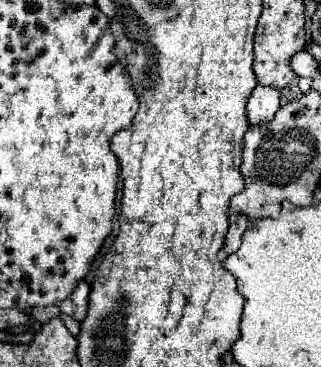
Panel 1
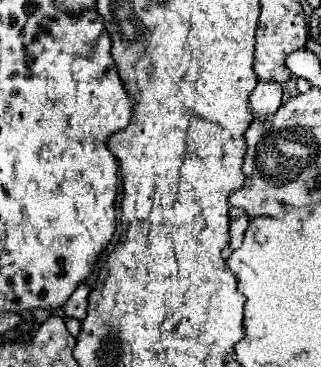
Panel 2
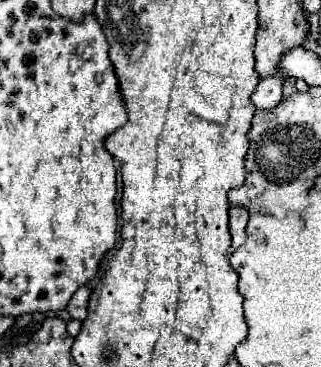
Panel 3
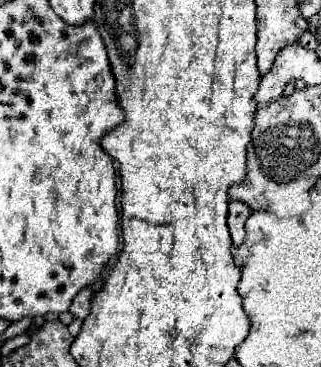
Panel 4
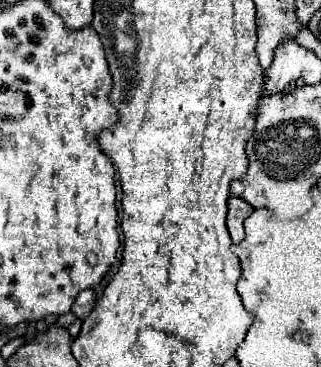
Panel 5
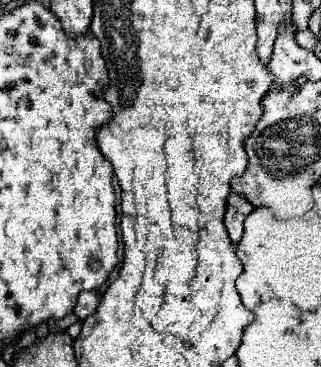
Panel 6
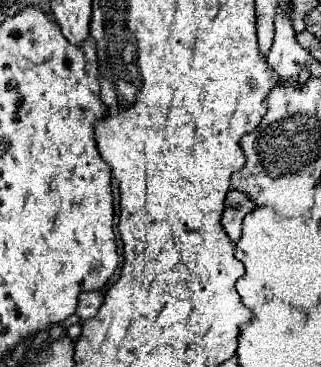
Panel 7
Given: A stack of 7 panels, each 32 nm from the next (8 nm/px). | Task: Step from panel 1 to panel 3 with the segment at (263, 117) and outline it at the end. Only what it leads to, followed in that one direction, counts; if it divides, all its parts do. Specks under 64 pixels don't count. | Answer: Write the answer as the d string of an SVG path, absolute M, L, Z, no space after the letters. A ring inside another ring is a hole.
M260 80L258 88L252 94L252 104L256 110L272 110L280 104L282 96L282 80Z

